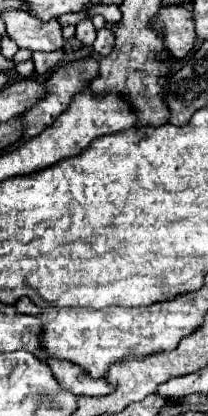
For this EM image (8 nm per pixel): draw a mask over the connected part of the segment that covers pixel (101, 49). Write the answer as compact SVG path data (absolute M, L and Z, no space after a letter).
M97 29L97 39L93 43L93 49L95 53L99 55L109 55L115 47L115 33L111 29Z

